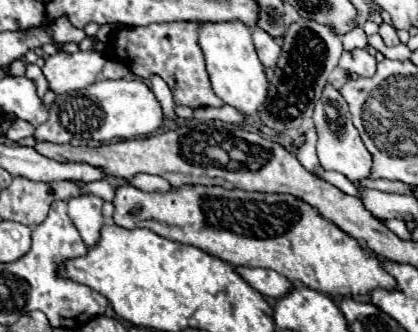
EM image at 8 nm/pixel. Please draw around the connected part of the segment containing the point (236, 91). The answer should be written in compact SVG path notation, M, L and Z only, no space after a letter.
M240 20L230 22L202 22L198 46L206 58L206 72L210 76L212 90L226 104L244 112L246 116L254 114L258 106L264 104L268 94L268 80L264 68L256 56L256 48L252 42L252 30L246 28Z

